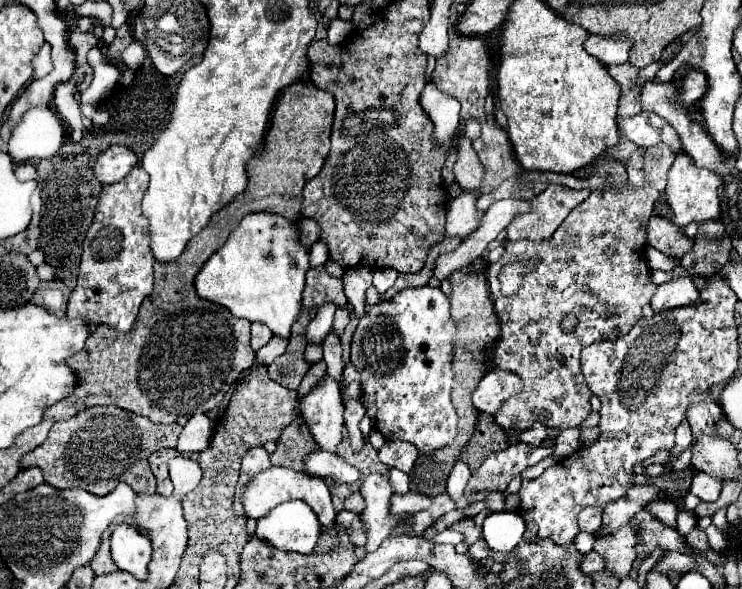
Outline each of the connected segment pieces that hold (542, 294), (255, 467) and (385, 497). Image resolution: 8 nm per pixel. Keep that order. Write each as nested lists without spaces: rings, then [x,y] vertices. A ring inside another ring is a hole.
[[[656,144],[652,148],[646,148],[644,186],[636,188],[630,182],[626,182],[626,186],[616,186],[612,182],[606,182],[604,184],[606,188],[592,190],[590,196],[564,218],[564,222],[558,226],[558,230],[552,234],[550,240],[546,242],[508,240],[504,242],[506,252],[500,256],[500,260],[486,268],[486,280],[490,284],[490,294],[500,320],[500,338],[488,348],[490,364],[494,370],[508,370],[518,374],[520,380],[524,382],[524,392],[518,392],[510,400],[506,400],[502,408],[494,414],[494,420],[504,430],[516,430],[516,428],[526,430],[534,420],[554,428],[578,428],[590,414],[592,392],[580,370],[580,352],[584,344],[594,344],[596,340],[616,340],[628,334],[628,330],[642,316],[642,306],[650,302],[656,290],[656,286],[650,282],[650,270],[646,264],[646,250],[644,250],[646,226],[648,226],[648,218],[652,216],[656,198],[666,188],[666,176],[674,158],[676,154],[666,144]],[[532,256],[540,258],[540,266],[524,278],[522,288],[516,294],[504,296],[498,284],[500,268],[510,260],[524,260]],[[568,314],[574,314],[578,324],[574,330],[564,332],[562,320]]]
[[[250,448],[250,452],[242,458],[242,468],[240,468],[242,474],[240,474],[240,480],[236,486],[236,502],[233,504],[237,516],[245,514],[244,508],[242,508],[242,494],[244,494],[248,480],[252,480],[252,476],[258,476],[262,470],[266,470],[270,466],[272,466],[270,454],[264,448]]]
[[[382,476],[382,480],[364,478],[360,486],[360,494],[366,502],[360,514],[362,522],[366,524],[366,536],[368,536],[366,552],[374,552],[382,544],[382,540],[388,538],[392,528],[402,522],[402,518],[394,518],[388,512],[392,488],[386,476]]]

